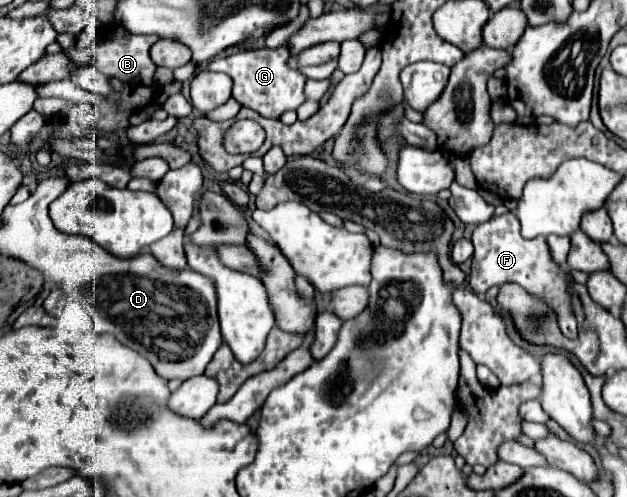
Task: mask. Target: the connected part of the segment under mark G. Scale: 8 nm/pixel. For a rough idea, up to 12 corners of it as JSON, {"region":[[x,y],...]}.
{"region":[[288,47],[238,51],[206,71],[232,77],[232,97],[278,119],[304,101]]}

